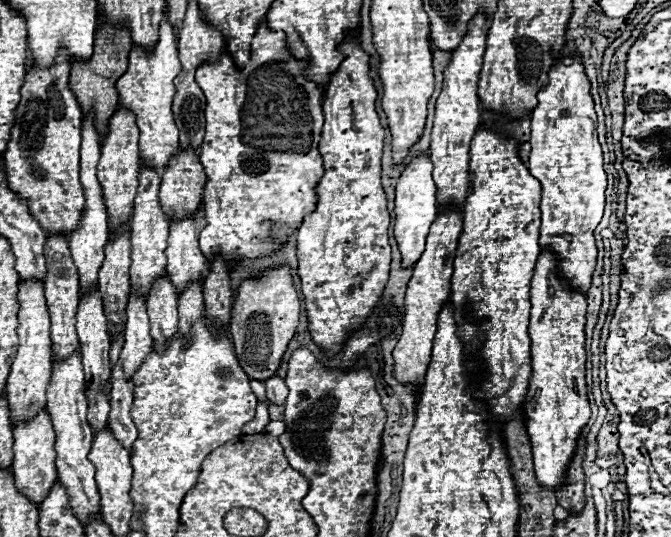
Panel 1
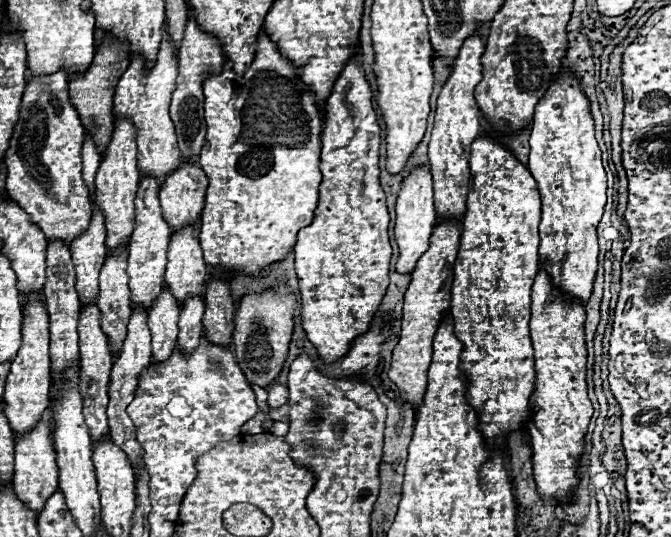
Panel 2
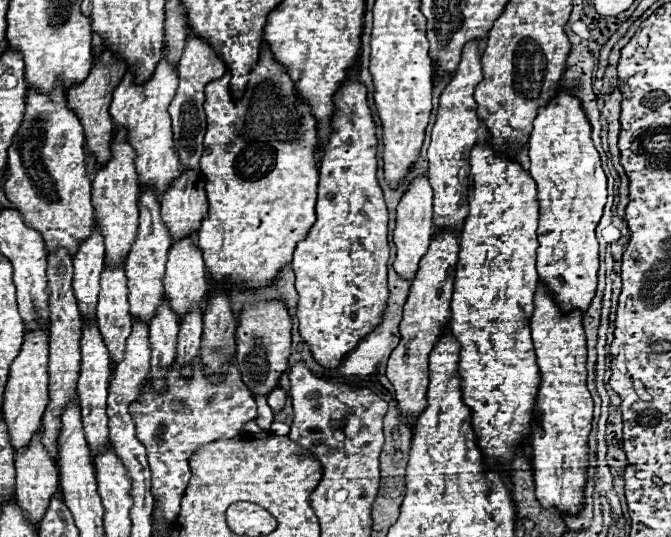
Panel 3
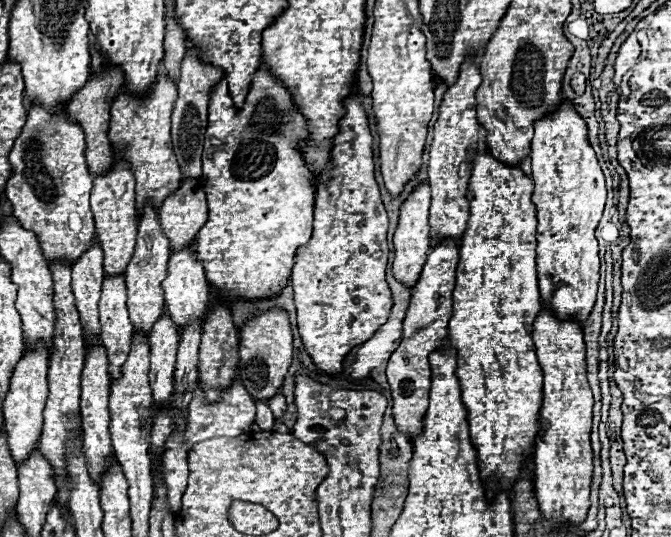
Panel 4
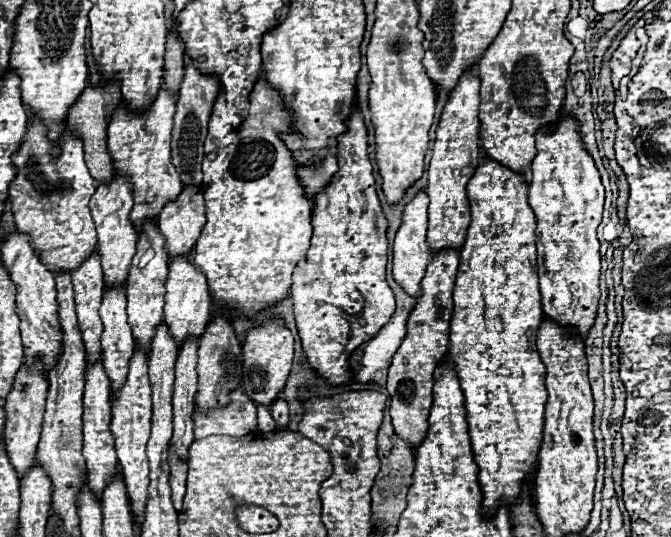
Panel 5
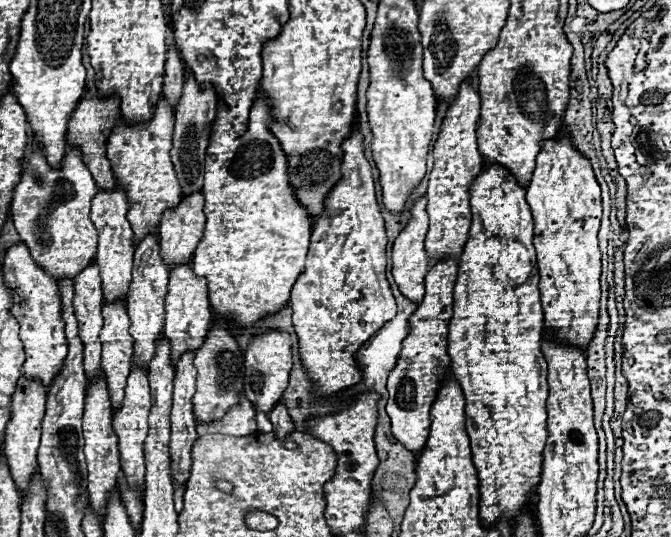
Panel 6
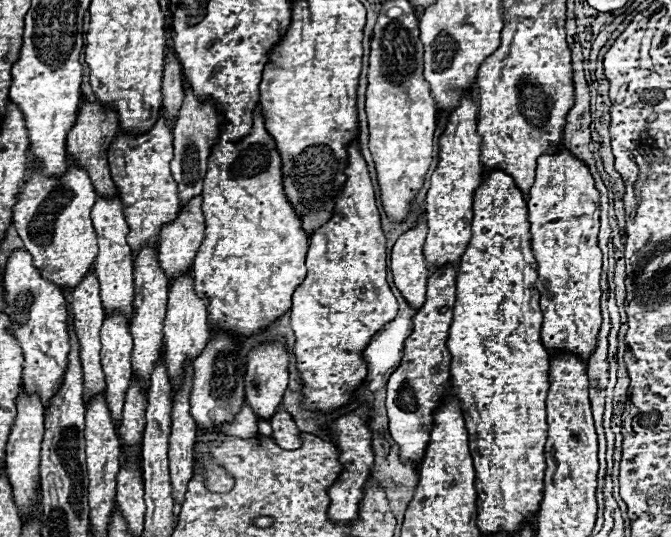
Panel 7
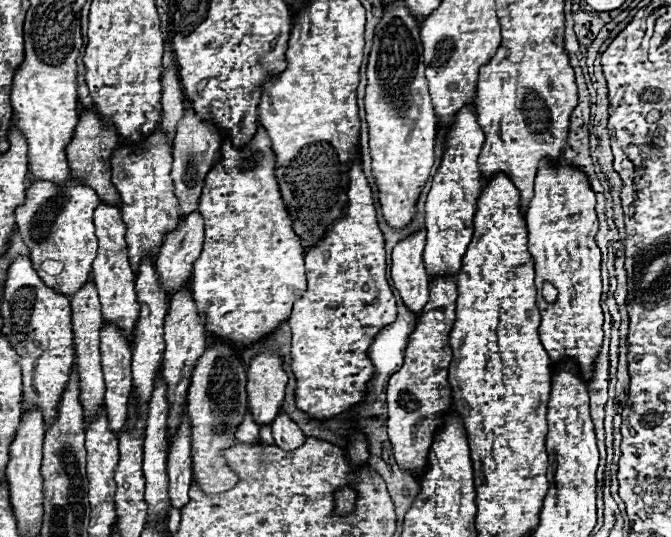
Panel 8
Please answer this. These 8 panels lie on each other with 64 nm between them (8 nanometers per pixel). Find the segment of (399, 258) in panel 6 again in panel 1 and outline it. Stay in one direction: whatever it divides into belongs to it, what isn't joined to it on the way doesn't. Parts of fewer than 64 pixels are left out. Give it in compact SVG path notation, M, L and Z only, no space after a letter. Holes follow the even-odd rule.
M418 156L414 158L404 174L400 176L396 184L396 226L394 226L394 238L398 242L398 248L402 252L402 268L410 268L418 262L426 248L426 236L430 230L430 224L438 216L438 204L436 204L436 186L432 180L432 160L430 156Z

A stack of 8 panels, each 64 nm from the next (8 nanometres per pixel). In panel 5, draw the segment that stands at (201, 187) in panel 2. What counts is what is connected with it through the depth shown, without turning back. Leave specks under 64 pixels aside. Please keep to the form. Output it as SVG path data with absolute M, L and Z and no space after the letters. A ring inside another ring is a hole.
M184 188L178 200L168 202L158 216L158 230L166 238L168 258L186 256L206 224L202 188Z

